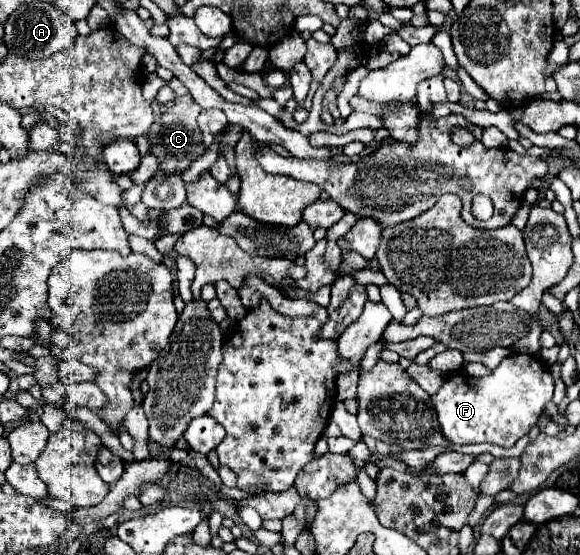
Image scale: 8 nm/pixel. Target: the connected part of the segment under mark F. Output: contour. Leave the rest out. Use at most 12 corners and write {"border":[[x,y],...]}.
{"border":[[514,353],[432,395],[452,443],[512,447],[552,401],[548,365]]}

